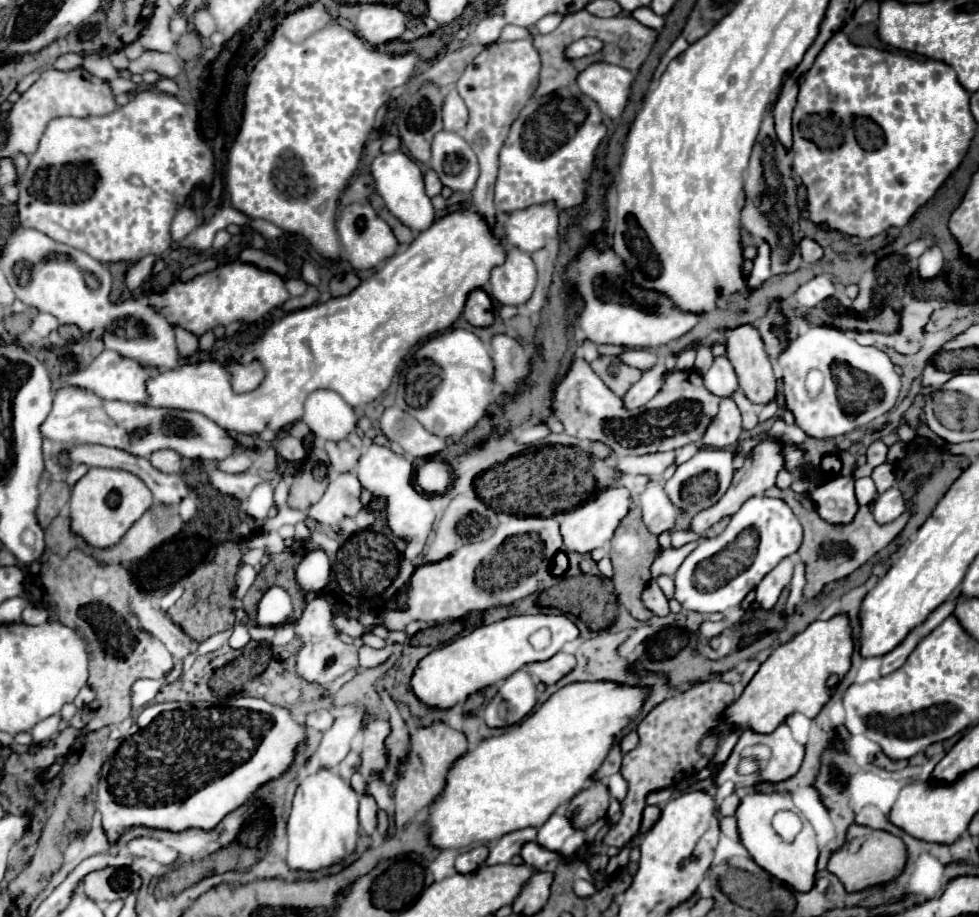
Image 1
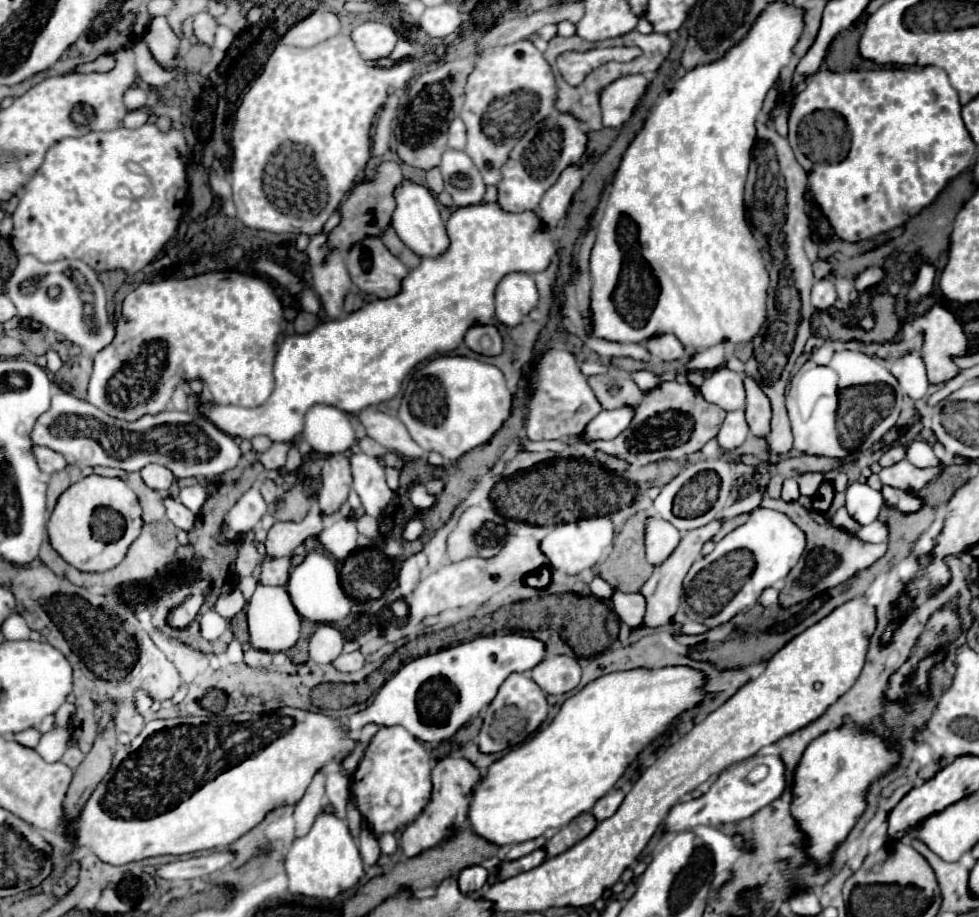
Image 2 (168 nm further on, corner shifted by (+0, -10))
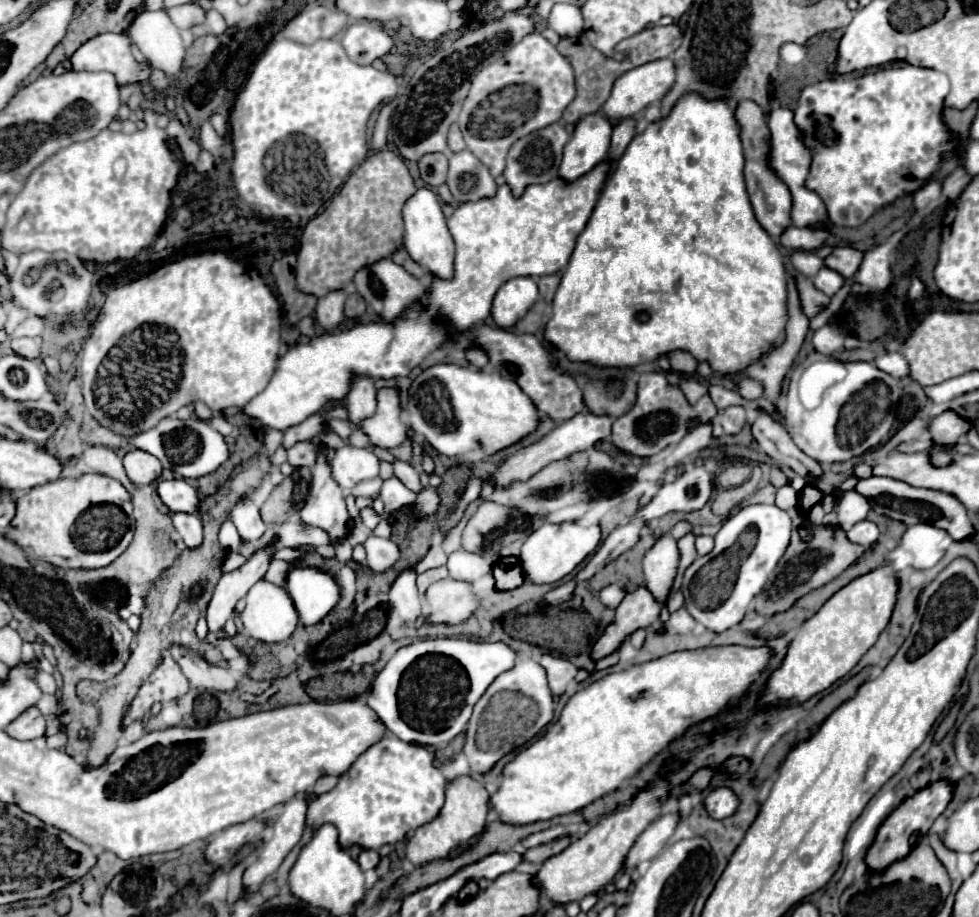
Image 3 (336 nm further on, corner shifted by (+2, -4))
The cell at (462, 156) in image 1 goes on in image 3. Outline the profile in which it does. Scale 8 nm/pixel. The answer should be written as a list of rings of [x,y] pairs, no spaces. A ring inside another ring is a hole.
[[[460,151],[450,157],[450,171],[446,185],[450,187],[458,203],[494,197],[498,189],[488,167],[470,151]]]

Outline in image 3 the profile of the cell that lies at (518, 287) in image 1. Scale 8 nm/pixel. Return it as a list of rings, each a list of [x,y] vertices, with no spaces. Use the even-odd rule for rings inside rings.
[[[514,277],[506,281],[492,303],[492,317],[498,327],[514,327],[538,299],[538,285],[532,277]]]

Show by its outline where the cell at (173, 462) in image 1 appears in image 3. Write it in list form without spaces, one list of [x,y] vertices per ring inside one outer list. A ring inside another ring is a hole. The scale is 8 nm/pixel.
[[[142,449],[128,451],[124,455],[122,463],[124,463],[124,471],[126,471],[128,479],[134,485],[150,485],[162,475],[162,463],[154,455],[146,453]]]

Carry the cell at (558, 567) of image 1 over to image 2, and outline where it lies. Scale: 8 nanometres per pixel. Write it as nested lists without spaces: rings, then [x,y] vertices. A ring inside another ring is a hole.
[[[546,565],[544,569],[538,569],[536,573],[532,573],[532,577],[526,577],[524,583],[530,585],[530,587],[536,587],[536,589],[546,589],[552,583],[552,571],[550,571],[550,567]]]

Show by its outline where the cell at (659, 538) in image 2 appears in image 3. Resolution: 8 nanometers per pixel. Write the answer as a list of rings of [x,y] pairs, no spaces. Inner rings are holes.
[[[668,535],[660,537],[658,543],[644,555],[646,589],[662,605],[666,605],[666,601],[672,597],[672,583],[676,577],[678,561],[680,561],[678,545]]]

